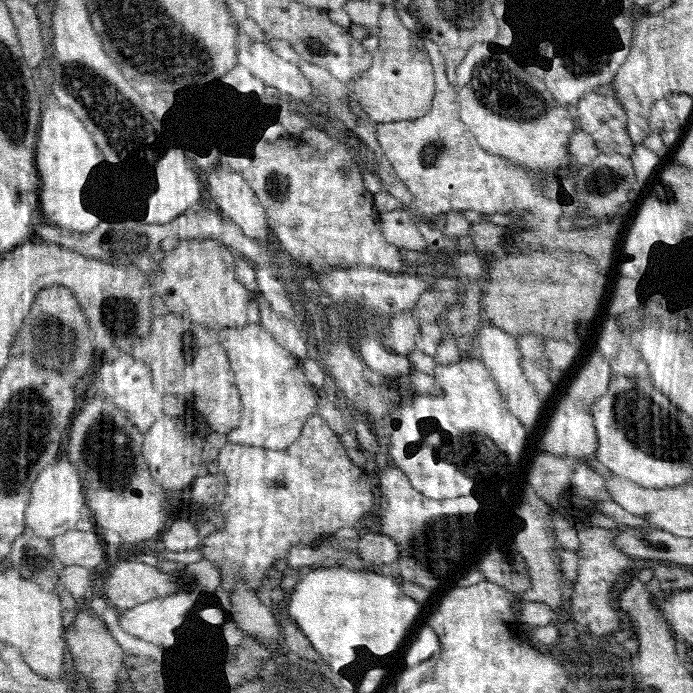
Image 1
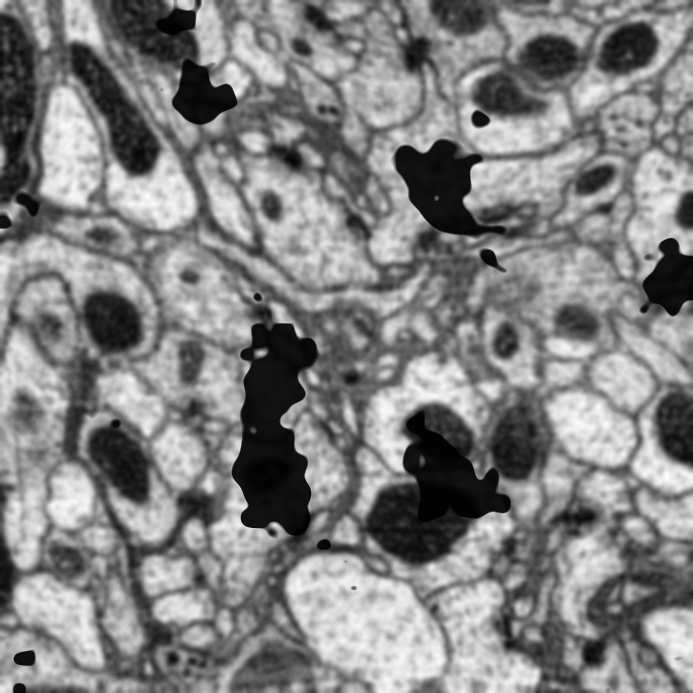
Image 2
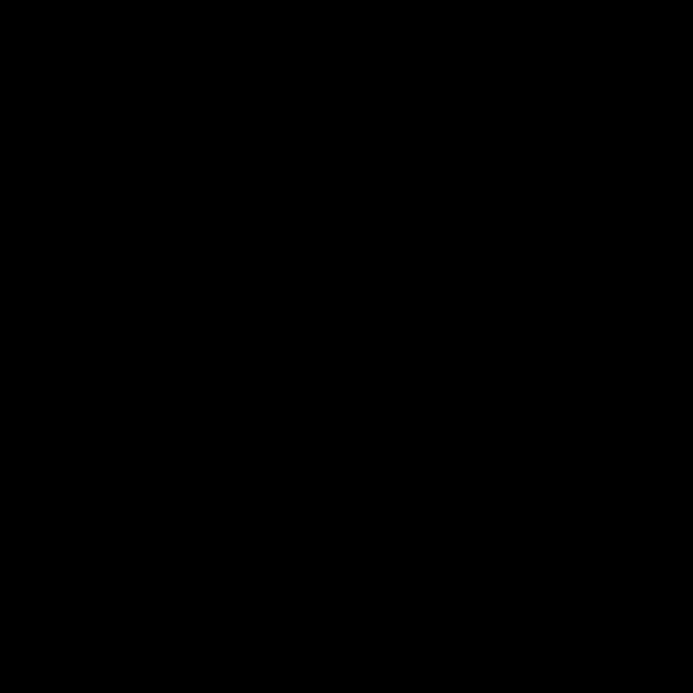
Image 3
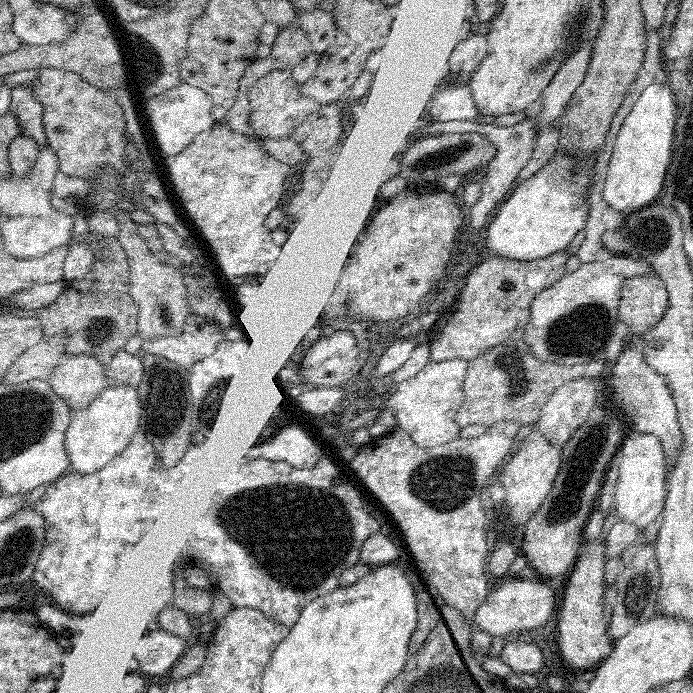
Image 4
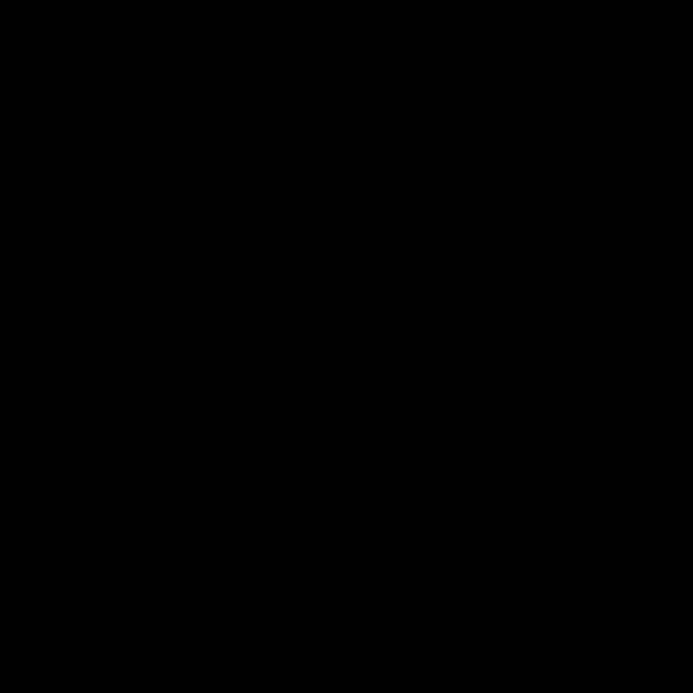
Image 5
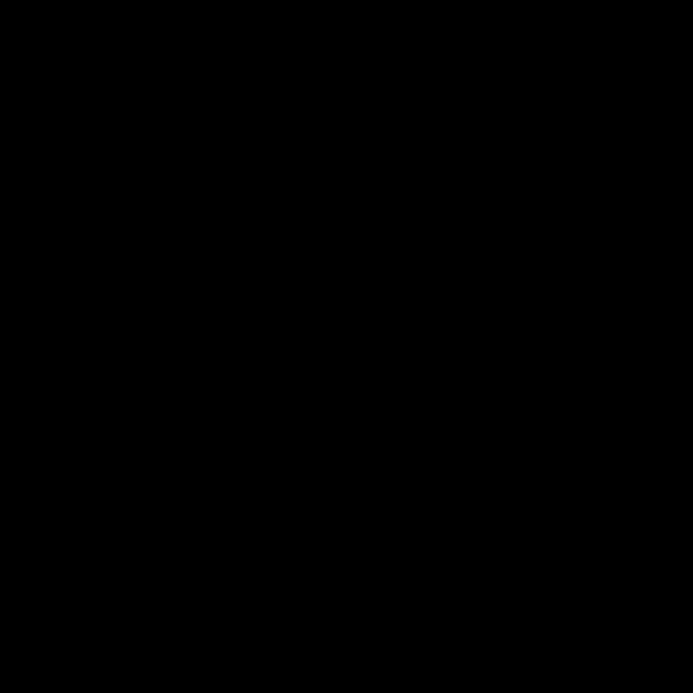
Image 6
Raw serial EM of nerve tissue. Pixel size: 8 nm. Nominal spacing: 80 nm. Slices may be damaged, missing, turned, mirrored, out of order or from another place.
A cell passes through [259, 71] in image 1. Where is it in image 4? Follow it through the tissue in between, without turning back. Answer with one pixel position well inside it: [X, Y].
[467, 55]

